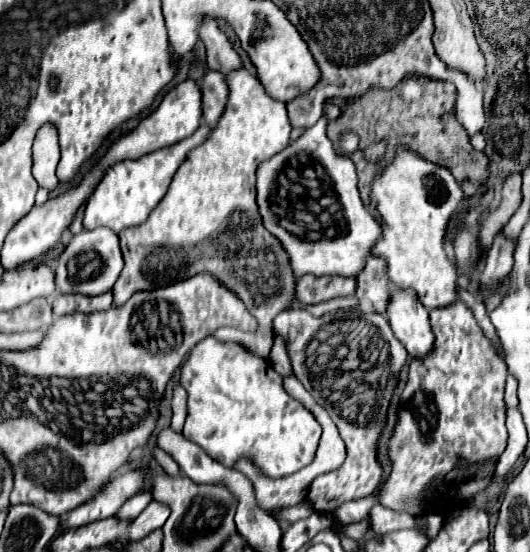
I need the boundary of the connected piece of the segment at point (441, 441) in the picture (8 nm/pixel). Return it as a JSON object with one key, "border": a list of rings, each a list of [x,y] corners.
{"border":[[[463,302],[429,310],[429,318],[435,344],[429,356],[409,360],[397,424],[387,442],[391,472],[377,490],[381,506],[411,516],[423,516],[429,510],[437,478],[445,478],[461,460],[475,464],[499,456],[507,444],[503,390],[509,372],[505,360],[495,356],[491,342]]]}

